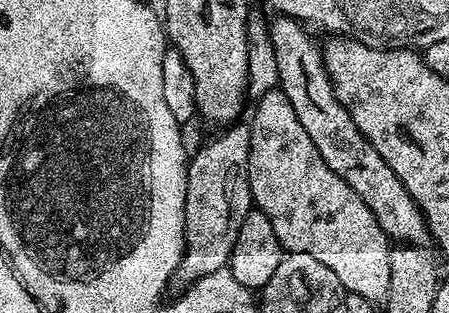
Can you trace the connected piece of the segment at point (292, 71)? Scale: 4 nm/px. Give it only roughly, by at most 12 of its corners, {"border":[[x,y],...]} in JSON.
{"border":[[301,21],[270,24],[279,91],[322,162],[389,241],[429,243],[424,213],[354,126]]}

